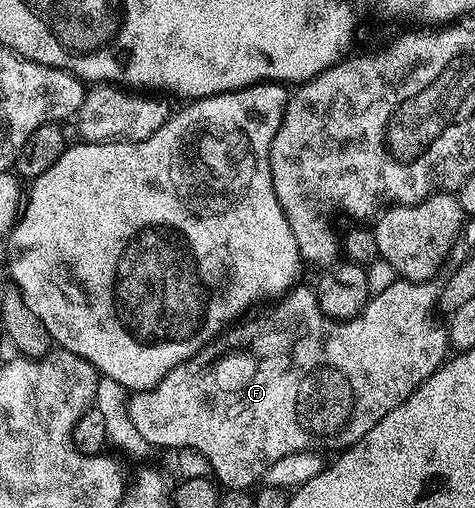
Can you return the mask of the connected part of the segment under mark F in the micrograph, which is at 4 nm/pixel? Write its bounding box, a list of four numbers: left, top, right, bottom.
[129,281,448,491]

